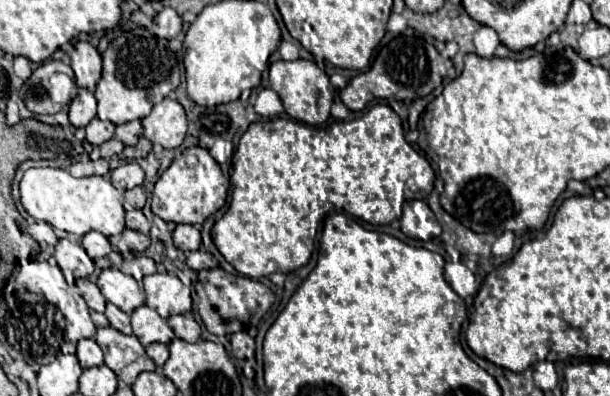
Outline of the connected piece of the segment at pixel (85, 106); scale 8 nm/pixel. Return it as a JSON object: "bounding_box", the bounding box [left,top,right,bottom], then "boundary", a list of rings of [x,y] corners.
{"bounding_box":[68,91,96,127],"boundary":[[[90,91],[78,93],[70,103],[68,117],[70,117],[70,123],[74,127],[86,127],[96,117],[96,97],[94,97],[94,93],[90,93]]]}

